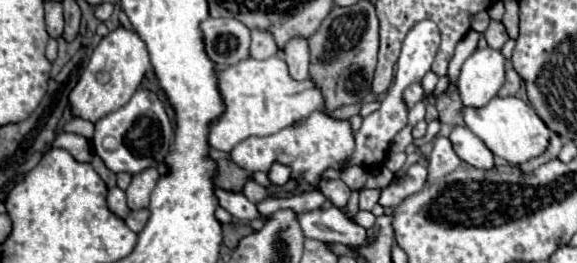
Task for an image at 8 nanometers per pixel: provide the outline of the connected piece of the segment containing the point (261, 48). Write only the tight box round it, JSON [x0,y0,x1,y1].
[250,29,280,59]

